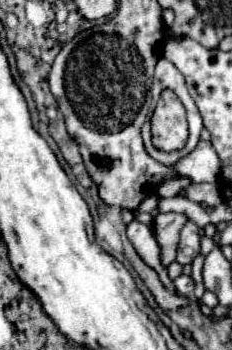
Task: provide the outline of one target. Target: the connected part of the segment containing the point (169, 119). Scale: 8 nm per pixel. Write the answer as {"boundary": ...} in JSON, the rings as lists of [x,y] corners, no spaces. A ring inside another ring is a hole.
{"boundary":[[[165,90],[161,94],[161,100],[157,102],[151,118],[151,134],[153,146],[163,152],[175,152],[185,148],[189,138],[189,126],[183,104],[175,96],[175,92]]]}

